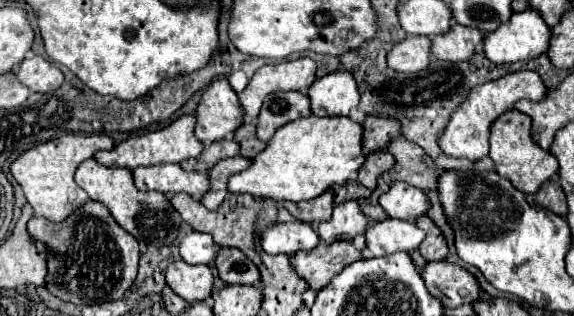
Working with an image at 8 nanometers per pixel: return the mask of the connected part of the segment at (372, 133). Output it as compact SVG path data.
M366 116L364 122L364 152L380 152L386 150L392 138L402 134L400 122L396 118L374 118Z

